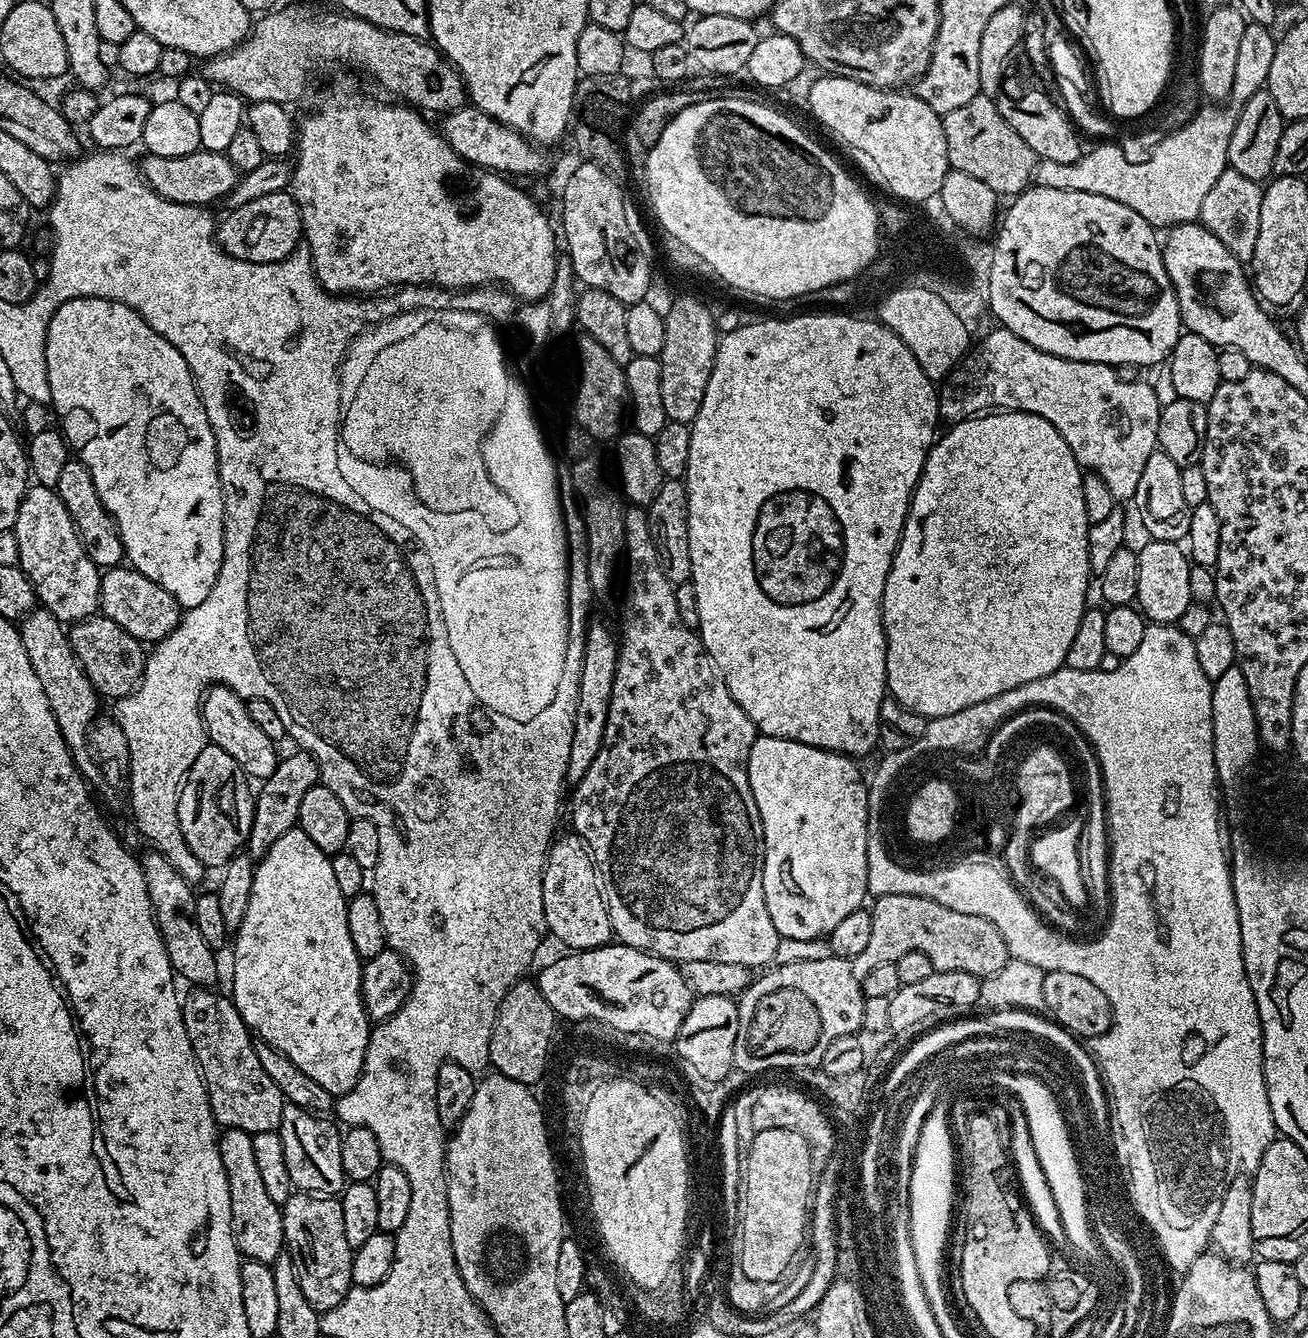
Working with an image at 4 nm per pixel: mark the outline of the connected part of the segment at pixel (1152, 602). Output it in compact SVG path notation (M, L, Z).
M1149 539L1144 549L1136 552L1138 558L1138 590L1135 603L1143 612L1145 621L1154 624L1176 624L1186 611L1186 606L1194 603L1190 594L1190 556L1179 543L1170 540Z

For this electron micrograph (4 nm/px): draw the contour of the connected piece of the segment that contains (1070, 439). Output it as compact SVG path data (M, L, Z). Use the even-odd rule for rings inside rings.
M996 326L993 332L988 332L980 341L975 341L971 351L939 385L940 420L969 420L970 417L989 410L1029 412L1046 418L1046 422L1050 422L1050 426L1054 426L1054 430L1058 430L1058 434L1066 438L1066 446L1070 446L1081 469L1098 474L1098 478L1102 478L1102 482L1110 486L1110 494L1114 494L1117 502L1131 501L1138 490L1138 482L1142 482L1146 458L1150 458L1150 454L1158 448L1156 439L1162 400L1156 397L1156 392L1150 385L1144 383L1143 379L1122 382L1111 364L1063 360L1061 356L1038 350L1038 346L1030 346L1030 342L1018 338L1018 334L1014 334L1009 328Z

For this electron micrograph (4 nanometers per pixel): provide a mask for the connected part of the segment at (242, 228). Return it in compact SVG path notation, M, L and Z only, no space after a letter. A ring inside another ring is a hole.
M285 190L278 194L266 194L266 198L254 198L254 202L246 202L246 206L238 206L227 214L229 216L222 222L220 220L215 229L215 241L226 255L232 255L239 260L252 260L256 264L269 264L284 260L290 253L301 247L300 211L291 191Z

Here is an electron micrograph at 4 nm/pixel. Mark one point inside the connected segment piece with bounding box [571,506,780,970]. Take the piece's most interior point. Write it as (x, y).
(687, 854)

